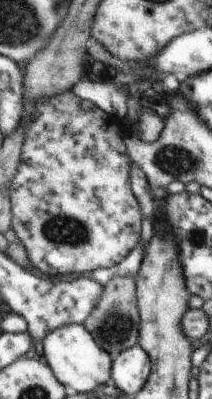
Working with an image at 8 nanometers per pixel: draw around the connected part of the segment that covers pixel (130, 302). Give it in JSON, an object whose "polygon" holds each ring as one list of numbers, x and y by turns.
{"polygon":[[115,275,101,288,100,299,85,319,83,326,114,359,120,352,138,344,140,312,136,295,136,279]]}

